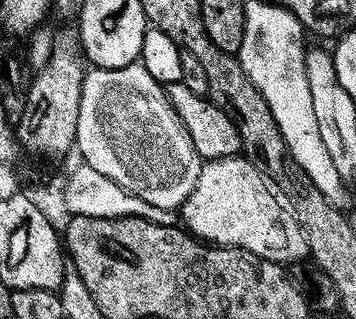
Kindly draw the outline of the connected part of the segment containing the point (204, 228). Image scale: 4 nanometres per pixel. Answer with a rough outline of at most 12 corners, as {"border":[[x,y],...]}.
{"border":[[211,158],[179,207],[194,238],[274,264],[309,254],[280,186]]}

